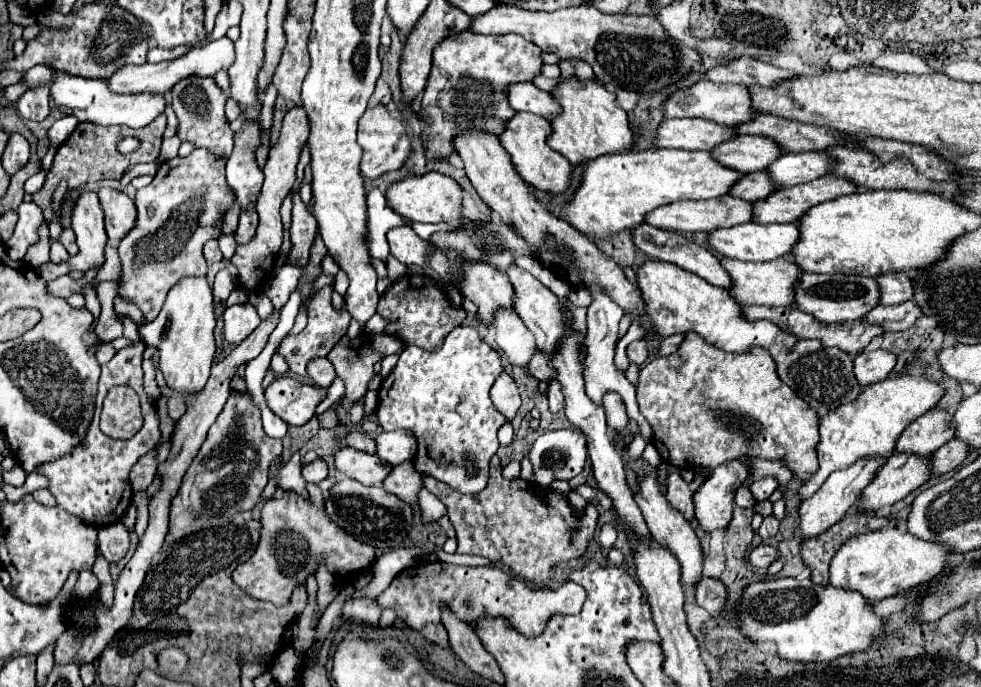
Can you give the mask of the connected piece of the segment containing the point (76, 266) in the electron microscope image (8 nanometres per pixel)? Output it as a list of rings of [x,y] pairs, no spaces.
[[[84,193],[74,211],[72,211],[72,229],[76,233],[76,243],[78,243],[78,249],[80,253],[70,257],[66,263],[54,264],[48,262],[40,265],[37,270],[39,275],[47,282],[53,281],[60,276],[68,274],[72,270],[78,270],[85,272],[89,269],[98,269],[104,265],[104,247],[106,247],[106,229],[104,229],[104,211],[100,207],[100,199],[98,199],[98,193]]]

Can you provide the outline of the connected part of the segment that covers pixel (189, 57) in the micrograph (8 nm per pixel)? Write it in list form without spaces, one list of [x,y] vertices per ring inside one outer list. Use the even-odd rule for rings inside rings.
[[[220,37],[216,41],[210,41],[202,47],[190,49],[186,55],[172,59],[172,61],[160,61],[160,63],[144,63],[144,65],[126,65],[114,77],[108,79],[110,89],[114,93],[168,93],[172,87],[192,75],[198,77],[214,77],[218,71],[228,71],[228,67],[234,63],[234,41],[228,37]]]

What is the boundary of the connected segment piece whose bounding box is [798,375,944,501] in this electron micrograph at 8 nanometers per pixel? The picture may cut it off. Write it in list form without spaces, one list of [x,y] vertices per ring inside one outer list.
[[[888,377],[880,383],[868,385],[856,401],[840,405],[836,409],[830,409],[824,417],[820,417],[820,443],[816,445],[818,455],[818,471],[812,473],[806,481],[798,487],[798,497],[804,501],[810,495],[814,495],[820,485],[826,481],[826,477],[832,471],[848,469],[856,461],[864,457],[890,457],[890,451],[894,449],[896,439],[900,433],[916,421],[920,415],[928,413],[942,397],[944,389],[924,377]]]

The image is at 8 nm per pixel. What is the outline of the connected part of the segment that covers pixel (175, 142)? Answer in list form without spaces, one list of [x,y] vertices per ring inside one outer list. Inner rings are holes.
[[[175,135],[172,138],[163,140],[160,155],[157,159],[157,163],[161,165],[164,161],[168,161],[178,155],[178,150],[182,141]]]

